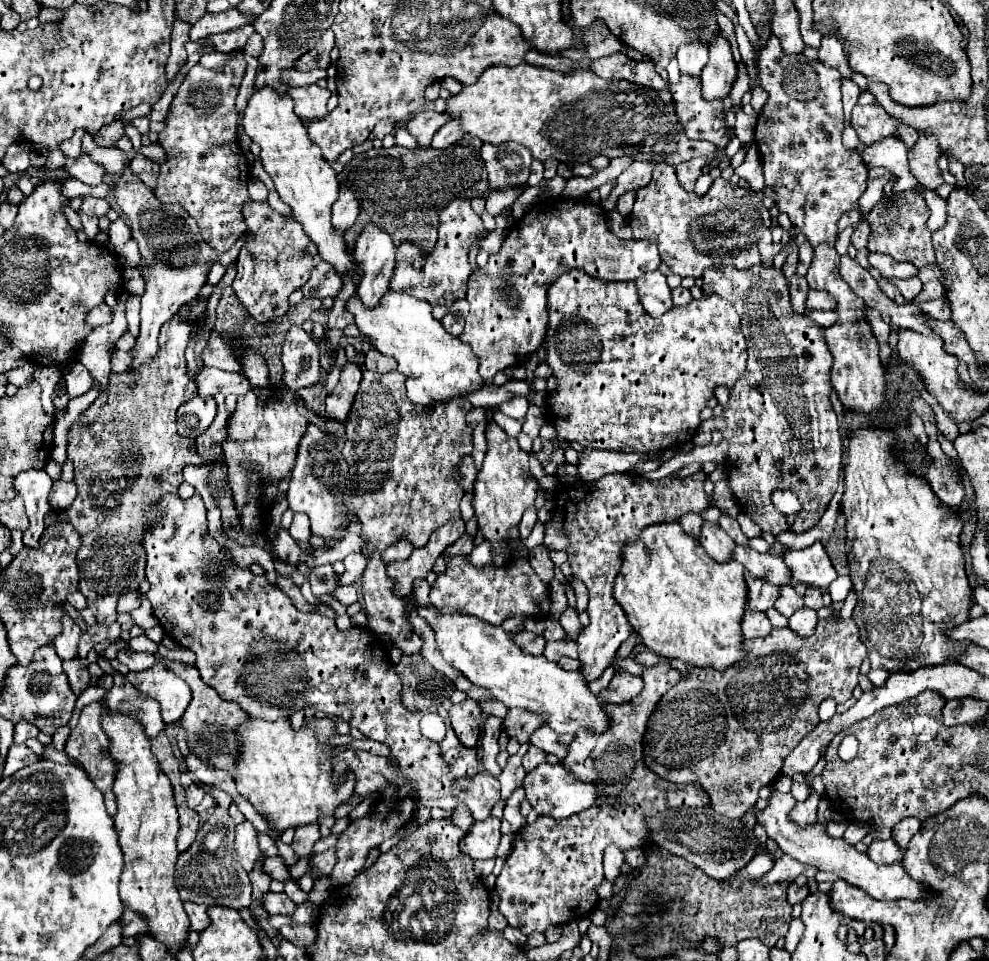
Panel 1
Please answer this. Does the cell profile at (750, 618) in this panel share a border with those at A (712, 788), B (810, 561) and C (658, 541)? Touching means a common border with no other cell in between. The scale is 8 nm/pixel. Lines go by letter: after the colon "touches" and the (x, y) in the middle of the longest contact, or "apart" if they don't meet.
A: touches (758, 636)
B: apart
C: touches (740, 624)

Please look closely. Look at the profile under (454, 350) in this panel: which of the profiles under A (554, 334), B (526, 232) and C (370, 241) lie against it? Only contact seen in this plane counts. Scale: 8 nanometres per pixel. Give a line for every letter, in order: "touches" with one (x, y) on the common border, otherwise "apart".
A: apart
B: touches (475, 355)
C: touches (369, 306)

